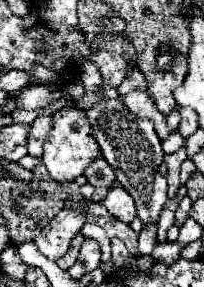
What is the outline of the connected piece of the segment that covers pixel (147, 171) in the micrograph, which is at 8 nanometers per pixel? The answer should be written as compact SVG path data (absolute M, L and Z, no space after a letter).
M100 98L92 108L88 108L86 114L88 120L92 122L94 138L102 148L104 160L114 168L120 186L126 188L134 198L138 218L144 222L144 226L156 224L160 220L164 206L168 204L166 196L168 188L166 188L166 178L158 174L158 166L164 160L164 152L152 122L130 114L130 110L126 110L126 106L120 100L104 100L104 98Z

